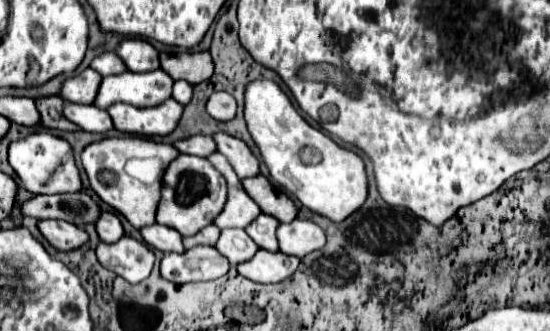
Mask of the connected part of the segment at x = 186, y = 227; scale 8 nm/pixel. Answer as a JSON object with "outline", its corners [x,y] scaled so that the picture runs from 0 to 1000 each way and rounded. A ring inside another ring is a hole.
{"outline":[[[325,465],[300,514],[293,556],[293,604],[285,622],[285,671],[318,689],[333,713],[347,713],[384,677],[402,640],[413,598],[409,538],[376,489],[376,477]]]}

